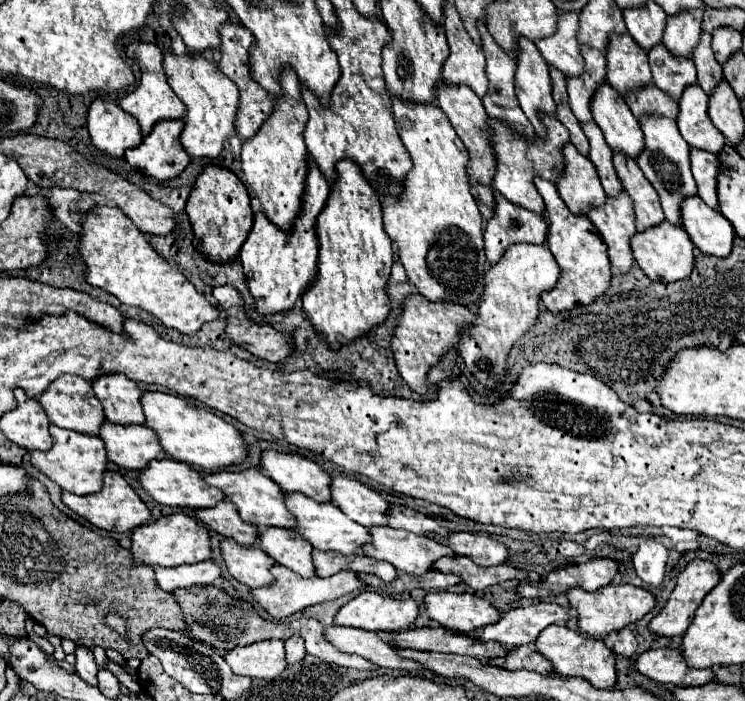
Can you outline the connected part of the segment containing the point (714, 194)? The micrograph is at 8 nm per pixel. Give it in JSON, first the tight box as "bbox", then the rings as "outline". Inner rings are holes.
{"bbox":[690,150,720,208],"outline":[[[690,150],[692,174],[698,184],[698,196],[708,202],[710,208],[718,208],[718,172],[720,160],[716,154],[708,154],[706,150]]]}

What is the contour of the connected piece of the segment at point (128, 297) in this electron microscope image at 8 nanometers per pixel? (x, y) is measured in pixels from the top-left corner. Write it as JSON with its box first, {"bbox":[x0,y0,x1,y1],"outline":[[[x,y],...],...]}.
{"bbox":[78,206,220,334],"outline":[[[96,206],[94,212],[88,212],[88,216],[82,224],[80,240],[78,240],[78,254],[80,254],[82,262],[86,264],[84,278],[88,280],[88,284],[114,294],[122,304],[138,306],[138,308],[150,312],[164,326],[174,328],[182,334],[194,334],[202,324],[206,324],[210,320],[216,320],[218,314],[220,314],[218,308],[212,306],[208,300],[204,300],[204,296],[182,274],[178,274],[174,268],[170,268],[170,264],[146,242],[146,238],[132,224],[132,220],[124,212],[120,212],[116,206],[114,208]]]}

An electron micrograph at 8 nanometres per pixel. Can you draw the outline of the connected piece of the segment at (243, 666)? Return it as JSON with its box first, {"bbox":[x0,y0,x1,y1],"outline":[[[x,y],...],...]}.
{"bbox":[224,640,286,680],"outline":[[[264,640],[248,646],[236,646],[224,656],[224,660],[238,676],[270,680],[270,678],[276,678],[286,668],[284,642]]]}

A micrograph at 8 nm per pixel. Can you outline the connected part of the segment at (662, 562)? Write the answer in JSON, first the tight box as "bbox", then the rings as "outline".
{"bbox":[634,540,668,588],"outline":[[[642,540],[638,552],[634,554],[634,570],[644,584],[650,588],[660,588],[664,580],[668,550],[656,540]]]}

